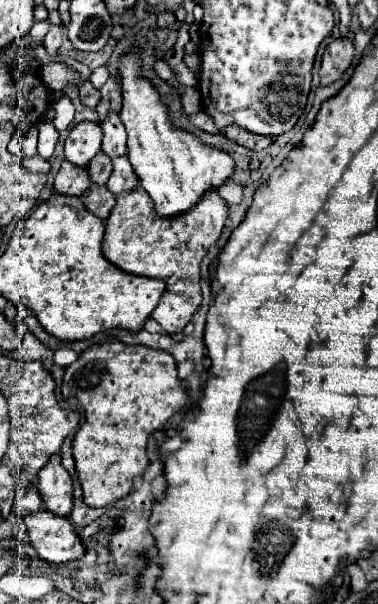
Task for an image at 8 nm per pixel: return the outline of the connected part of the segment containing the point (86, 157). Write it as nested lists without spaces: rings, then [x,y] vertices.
[[[84,120],[72,126],[66,144],[64,156],[78,166],[88,166],[88,162],[100,152],[102,144],[102,128],[96,122]]]

